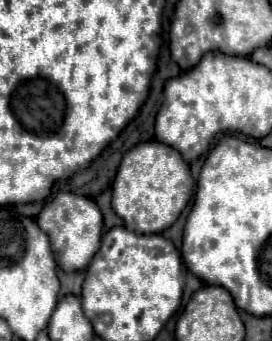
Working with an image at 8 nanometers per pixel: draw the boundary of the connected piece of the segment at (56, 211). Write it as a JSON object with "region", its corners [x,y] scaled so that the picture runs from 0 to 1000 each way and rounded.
{"region":[[[213,563],[191,592],[176,592],[132,639],[147,674],[162,674],[184,698],[191,745],[206,757],[213,786],[235,798],[301,798],[324,786],[338,751],[368,727],[375,692],[375,622],[360,598],[316,575],[287,575],[265,563]]]}

